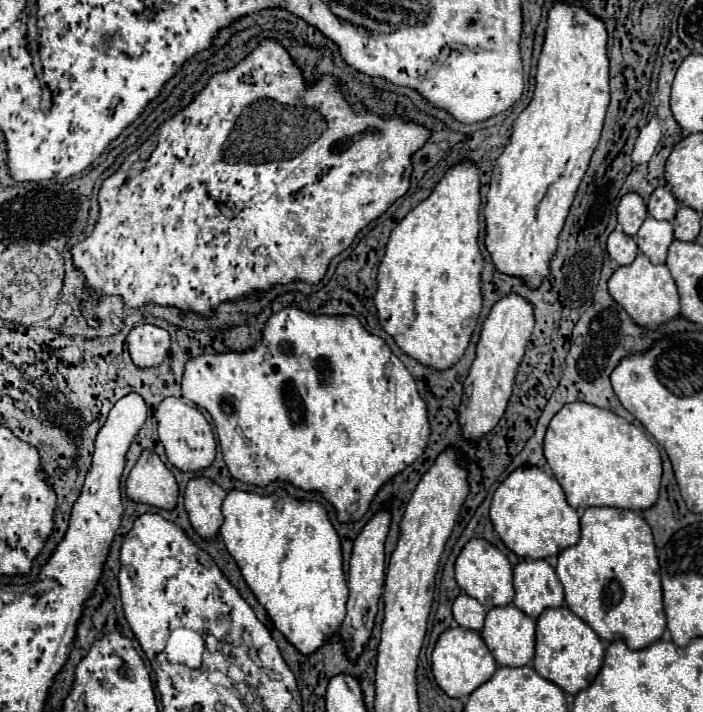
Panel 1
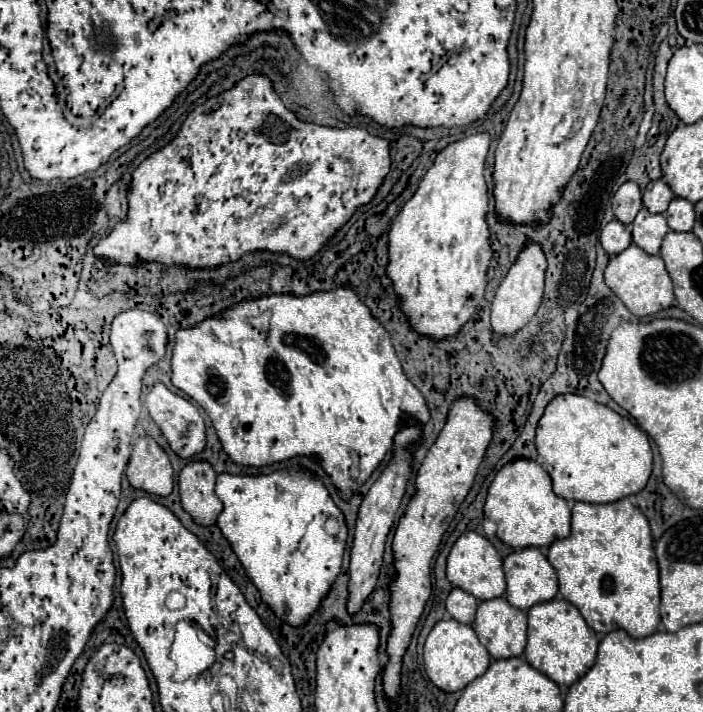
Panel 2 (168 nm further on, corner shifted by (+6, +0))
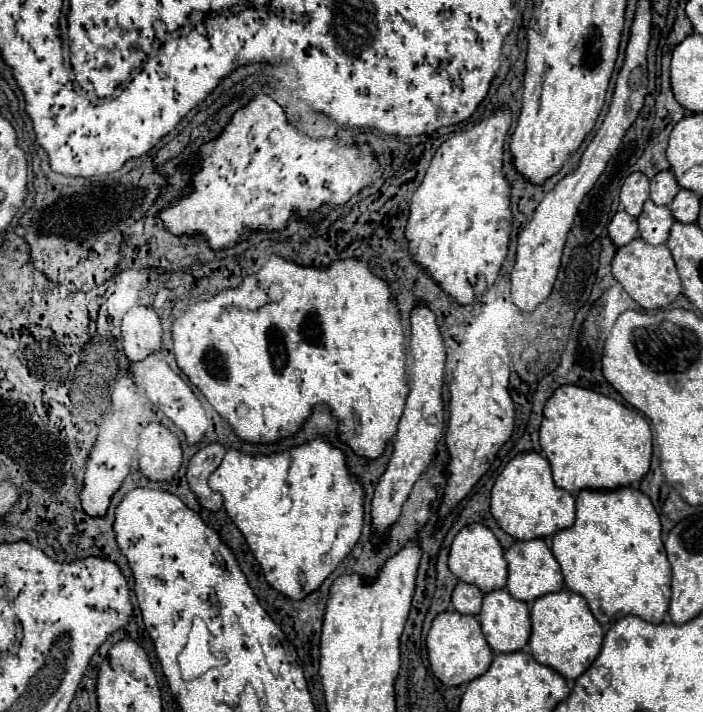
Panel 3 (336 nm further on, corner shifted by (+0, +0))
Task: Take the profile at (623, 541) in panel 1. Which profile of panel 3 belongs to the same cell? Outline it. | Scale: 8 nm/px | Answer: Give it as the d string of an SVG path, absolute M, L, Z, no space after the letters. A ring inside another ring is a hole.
M633 487L615 491L581 491L577 495L577 519L573 527L553 535L551 547L561 565L569 591L587 599L587 605L601 625L611 625L625 615L641 617L647 623L659 625L669 609L671 599L671 565L661 541L661 523L647 495Z

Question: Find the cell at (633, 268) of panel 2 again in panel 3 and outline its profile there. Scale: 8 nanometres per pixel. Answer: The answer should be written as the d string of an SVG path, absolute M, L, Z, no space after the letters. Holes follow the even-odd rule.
M641 237L633 239L629 245L619 247L613 257L613 277L623 285L623 289L637 301L643 309L653 311L671 305L681 293L681 279L667 245L649 245Z

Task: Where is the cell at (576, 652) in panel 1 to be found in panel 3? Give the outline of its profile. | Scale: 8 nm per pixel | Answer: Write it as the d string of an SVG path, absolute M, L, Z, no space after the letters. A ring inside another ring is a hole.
M569 589L539 597L531 607L531 625L531 655L535 657L535 661L541 661L541 665L549 665L557 673L561 673L565 679L575 681L581 673L585 673L585 669L589 669L589 665L593 665L601 651L605 635L603 627L591 615L587 601Z

